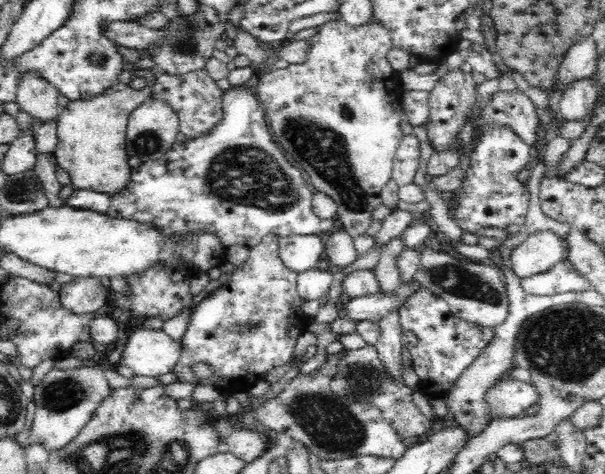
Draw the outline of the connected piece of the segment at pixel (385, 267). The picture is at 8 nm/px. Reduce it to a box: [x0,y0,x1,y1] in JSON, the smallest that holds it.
[374,236,406,294]

